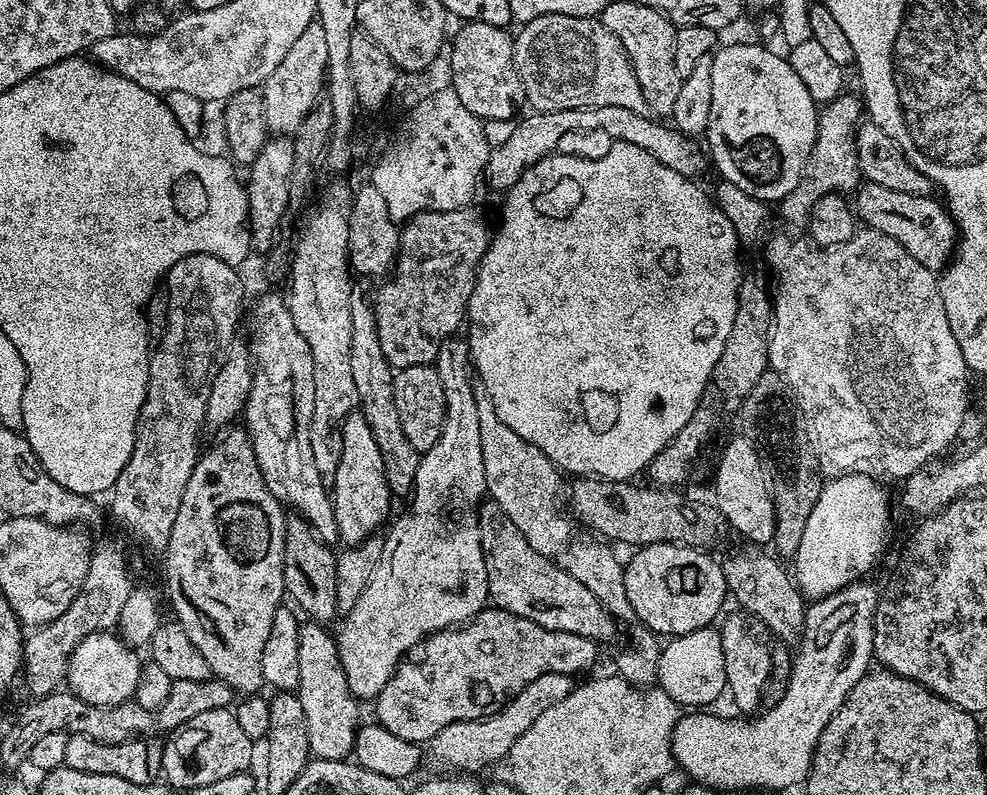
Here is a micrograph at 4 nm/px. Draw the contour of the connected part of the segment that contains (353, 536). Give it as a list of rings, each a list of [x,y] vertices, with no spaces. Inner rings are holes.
[[[358,410],[350,413],[340,429],[343,436],[342,458],[336,467],[330,495],[334,506],[334,518],[338,518],[340,540],[345,545],[355,546],[363,544],[385,527],[394,497],[388,485],[386,470],[382,466],[378,442],[374,442],[374,433],[370,431],[370,425],[364,415]]]

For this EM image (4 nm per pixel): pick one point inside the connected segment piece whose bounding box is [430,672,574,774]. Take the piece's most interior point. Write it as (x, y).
(464, 746)

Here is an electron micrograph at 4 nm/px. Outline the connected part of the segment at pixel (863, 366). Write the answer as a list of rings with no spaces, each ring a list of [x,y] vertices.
[[[867,226],[861,227],[855,236],[851,236],[845,244],[840,244],[836,248],[817,248],[807,238],[795,240],[792,236],[776,236],[769,242],[764,256],[768,259],[768,264],[772,267],[773,274],[776,275],[776,284],[774,280],[774,291],[772,292],[772,334],[768,338],[768,367],[771,371],[777,372],[788,384],[788,389],[792,391],[792,395],[799,407],[800,415],[804,417],[804,422],[808,426],[808,437],[820,463],[821,473],[825,477],[835,478],[847,476],[854,472],[862,472],[866,476],[879,478],[884,482],[889,482],[888,480],[903,482],[909,476],[921,471],[925,467],[924,463],[927,460],[932,460],[939,452],[946,451],[955,442],[956,435],[959,434],[960,427],[964,424],[964,415],[968,412],[968,379],[970,379],[970,373],[966,362],[962,358],[962,350],[958,346],[958,338],[954,338],[954,330],[950,330],[950,318],[946,318],[946,306],[942,306],[942,294],[940,293],[940,282],[937,273],[932,272],[926,266],[922,266],[922,262],[918,262],[918,258],[906,254],[906,250],[902,250],[902,246],[898,246],[898,242],[894,242],[894,238],[890,238],[886,234],[882,234],[878,230]]]

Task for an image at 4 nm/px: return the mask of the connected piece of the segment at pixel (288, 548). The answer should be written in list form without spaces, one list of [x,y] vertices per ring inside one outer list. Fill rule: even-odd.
[[[296,514],[288,520],[284,555],[290,561],[290,566],[284,569],[285,593],[301,613],[304,611],[308,615],[309,621],[325,626],[331,625],[331,620],[337,619],[338,616],[336,610],[338,606],[337,553],[332,551],[333,549],[325,544],[316,535],[316,531],[304,521],[303,516]]]

